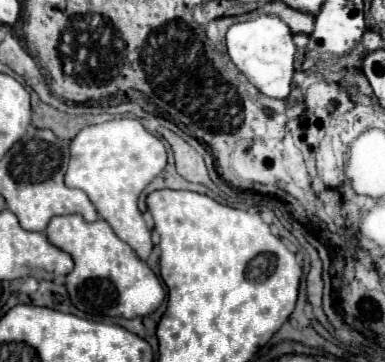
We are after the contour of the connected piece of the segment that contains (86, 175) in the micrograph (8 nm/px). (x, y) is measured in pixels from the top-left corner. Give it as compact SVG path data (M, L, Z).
M122 117L100 125L88 125L72 139L66 183L68 187L82 189L98 209L98 215L146 261L154 243L138 209L138 197L144 187L162 173L166 163L168 155L164 143L146 131L138 119Z

